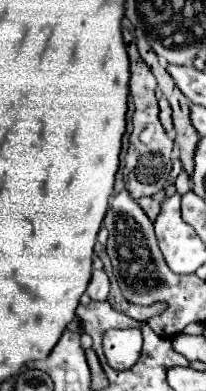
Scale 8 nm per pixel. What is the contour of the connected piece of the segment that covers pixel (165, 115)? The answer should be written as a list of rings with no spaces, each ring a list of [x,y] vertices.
[[[159,99],[159,119],[161,119],[161,125],[167,129],[167,135],[173,139],[175,137],[175,129],[173,129],[173,123],[171,123],[171,107],[165,99]]]

